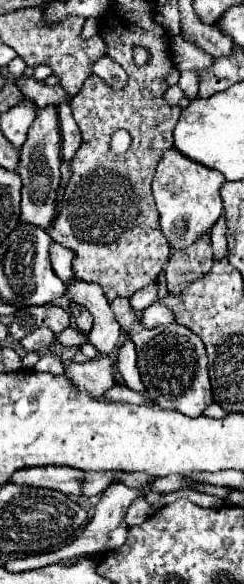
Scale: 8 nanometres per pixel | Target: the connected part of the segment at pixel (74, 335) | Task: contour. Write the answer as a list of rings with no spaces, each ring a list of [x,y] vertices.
[[[65,330],[61,334],[61,338],[57,338],[63,346],[81,346],[87,342],[87,332],[71,332],[71,330]]]

